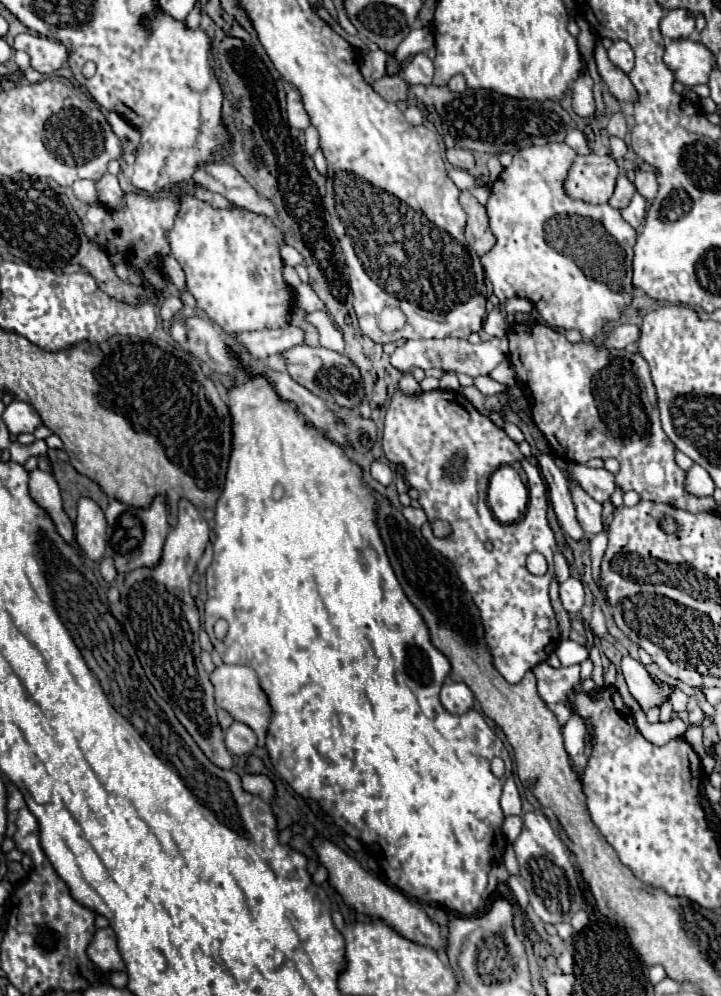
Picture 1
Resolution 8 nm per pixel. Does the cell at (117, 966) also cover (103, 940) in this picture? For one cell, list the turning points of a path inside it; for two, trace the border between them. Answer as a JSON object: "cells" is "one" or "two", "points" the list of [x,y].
{"cells":"one","points":[[112,952]]}

